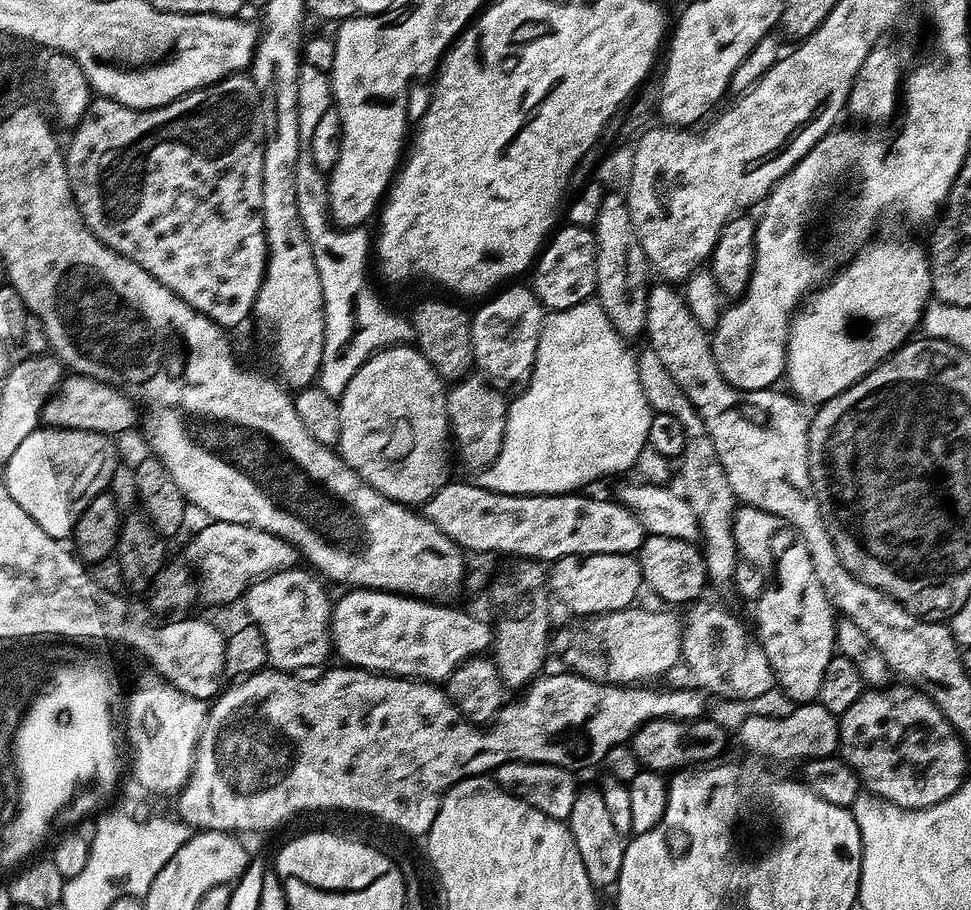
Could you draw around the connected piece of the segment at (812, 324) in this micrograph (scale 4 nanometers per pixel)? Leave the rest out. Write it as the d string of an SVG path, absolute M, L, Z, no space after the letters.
M876 238L866 243L823 288L816 289L796 309L796 315L792 317L792 322L788 325L788 353L786 354L786 362L784 363L784 376L786 377L786 381L788 380L788 385L786 385L787 391L795 396L797 400L808 406L822 405L830 398L842 394L842 390L854 386L854 382L861 380L870 370L874 370L883 360L887 360L897 348L901 348L909 337L915 333L912 332L915 328L917 331L918 325L921 323L924 315L924 309L928 307L932 295L929 253L923 247L920 249L912 240L879 240L879 238Z

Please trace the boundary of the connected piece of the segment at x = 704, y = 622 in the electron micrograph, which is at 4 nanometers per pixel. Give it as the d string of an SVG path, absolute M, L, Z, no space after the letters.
M701 598L683 609L682 627L682 664L688 667L691 683L701 692L724 700L756 700L774 688L772 671L759 639L748 634L734 613Z

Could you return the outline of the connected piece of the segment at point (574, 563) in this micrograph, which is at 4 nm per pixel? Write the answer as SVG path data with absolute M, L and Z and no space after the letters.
M586 554L585 556L567 556L561 560L555 561L550 568L550 592L553 597L556 596L569 608L572 612L577 612L577 617L591 618L594 616L600 616L604 612L617 612L623 608L633 607L637 603L636 595L642 592L642 581L640 578L640 562L635 555L627 556L626 554Z

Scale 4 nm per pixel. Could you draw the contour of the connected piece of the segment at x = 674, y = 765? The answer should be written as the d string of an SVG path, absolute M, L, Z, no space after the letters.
M709 718L698 720L657 720L639 728L632 735L630 746L638 758L638 762L647 771L661 774L675 774L705 762L715 761L724 752L728 744L728 736L720 724Z

